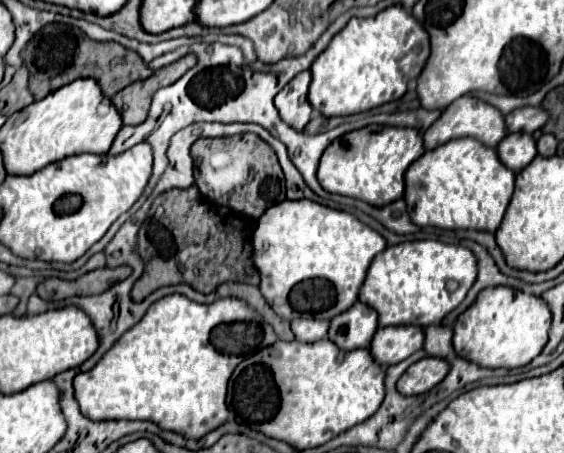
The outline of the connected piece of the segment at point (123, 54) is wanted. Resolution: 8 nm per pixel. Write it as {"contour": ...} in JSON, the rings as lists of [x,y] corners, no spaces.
{"contour":[[[48,24],[24,46],[24,64],[30,70],[30,92],[36,100],[42,100],[56,88],[62,88],[78,78],[96,78],[102,92],[112,98],[136,80],[146,80],[154,74],[138,52],[124,48],[118,42],[96,42],[88,38],[80,28],[68,24]]]}

